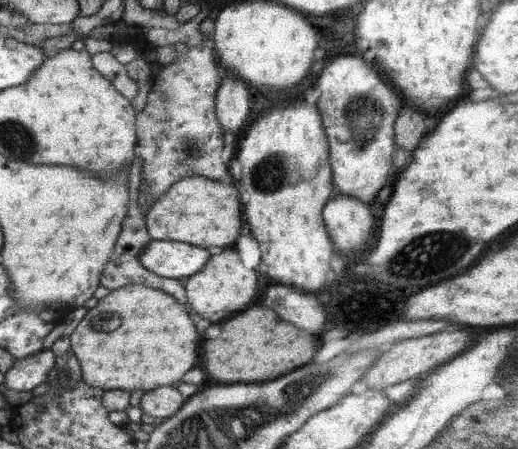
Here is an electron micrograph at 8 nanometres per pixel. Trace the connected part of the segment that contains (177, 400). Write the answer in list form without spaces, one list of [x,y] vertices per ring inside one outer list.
[[[177,385],[160,386],[145,392],[139,407],[143,413],[151,415],[159,422],[174,415],[186,400],[187,398],[178,391]]]

